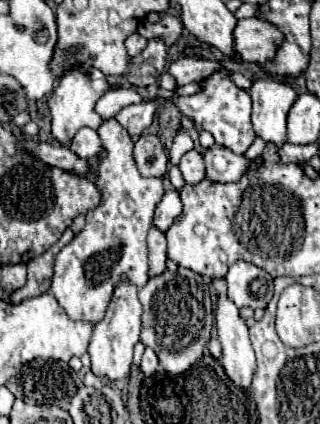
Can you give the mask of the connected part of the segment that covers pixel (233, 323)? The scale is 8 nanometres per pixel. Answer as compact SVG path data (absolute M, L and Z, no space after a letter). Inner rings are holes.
M214 279L218 291L218 309L216 309L216 329L222 343L222 367L236 387L250 393L252 379L256 373L256 355L248 339L248 327L238 315L238 307L226 297L224 279Z

